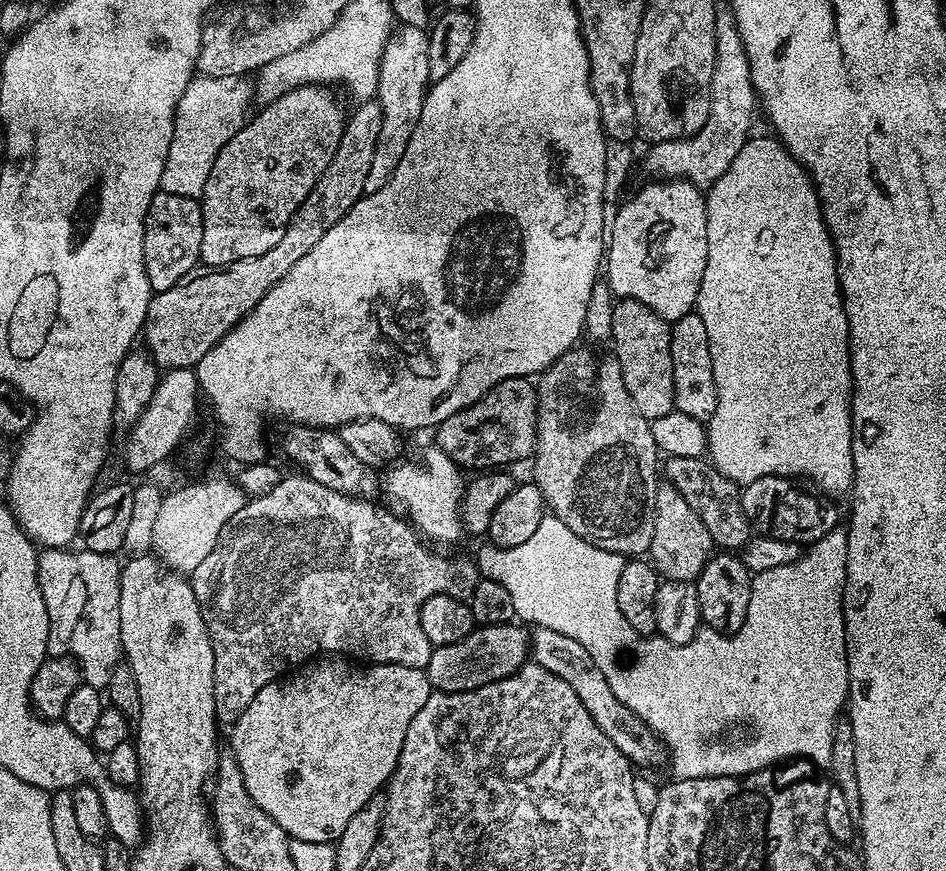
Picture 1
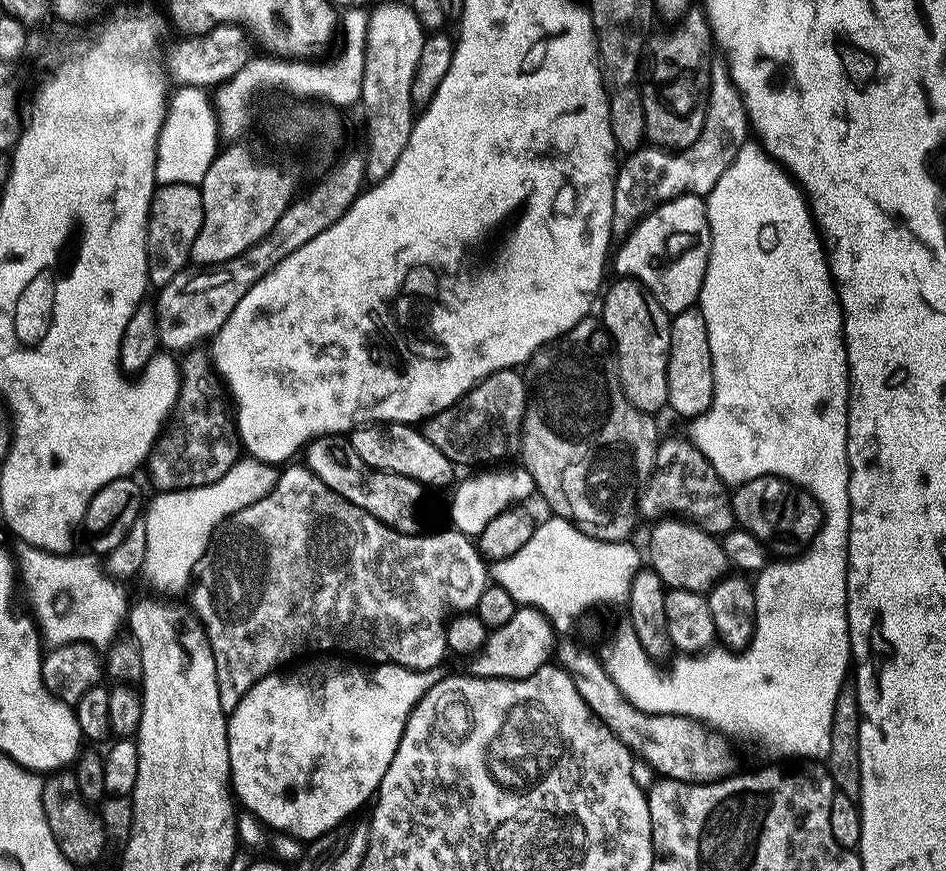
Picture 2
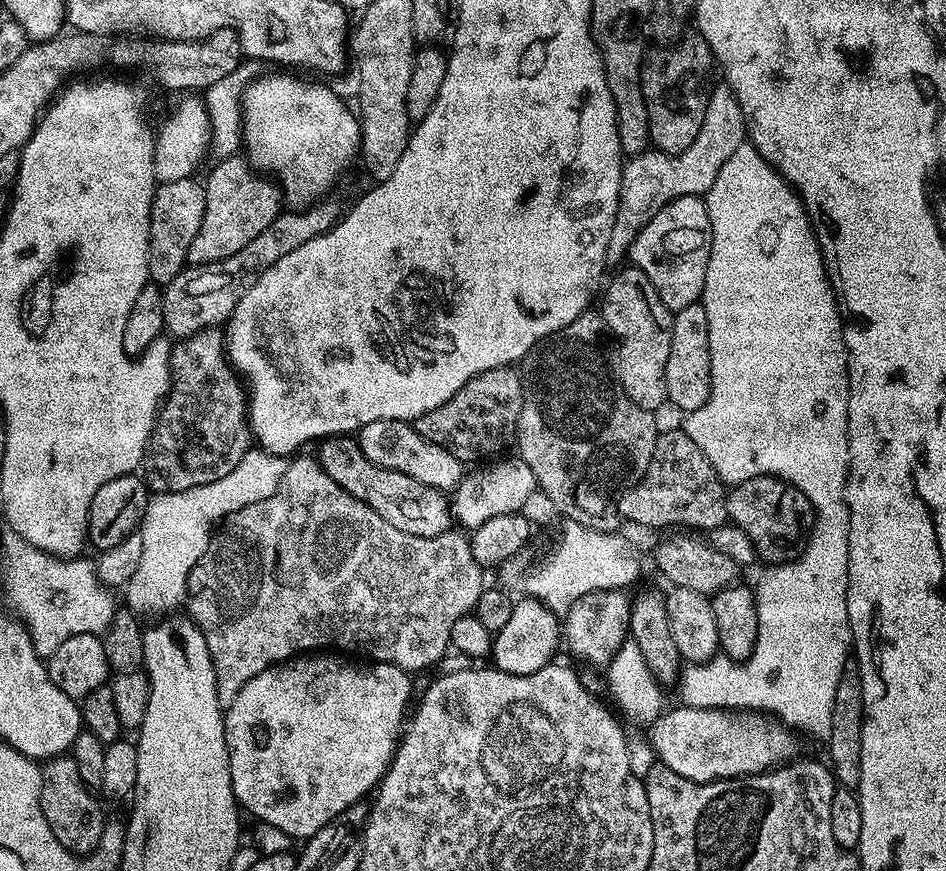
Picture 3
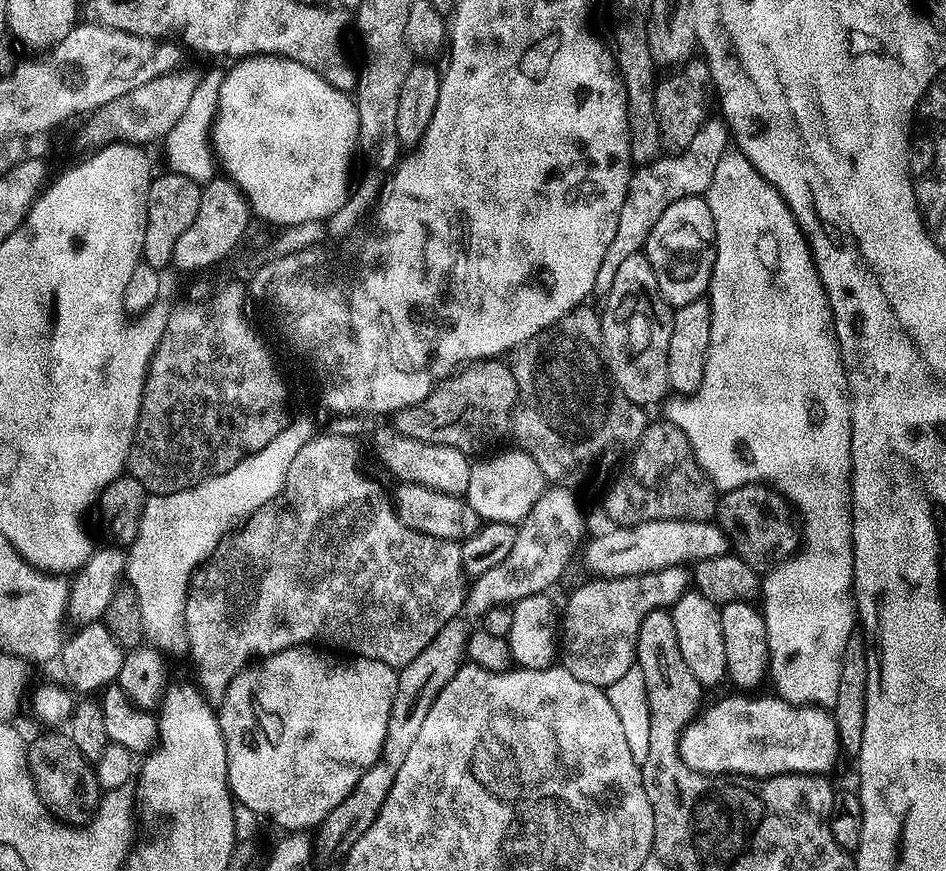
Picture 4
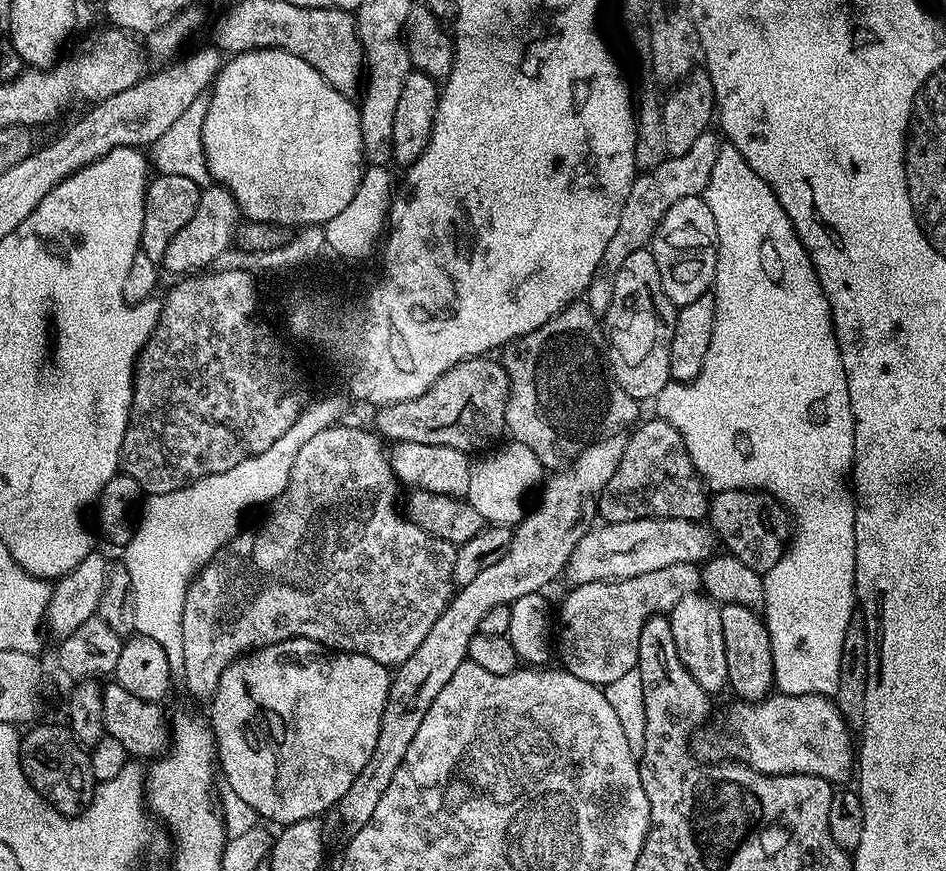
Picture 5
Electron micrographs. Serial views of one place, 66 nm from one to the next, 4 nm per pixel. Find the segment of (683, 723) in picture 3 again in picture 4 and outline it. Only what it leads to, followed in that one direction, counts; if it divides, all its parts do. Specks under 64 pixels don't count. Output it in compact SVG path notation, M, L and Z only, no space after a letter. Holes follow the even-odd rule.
M736 694L740 696L724 696L717 704L712 704L703 709L697 715L696 719L689 721L685 725L683 731L680 733L680 741L678 747L680 749L680 758L684 765L691 770L691 772L701 772L704 776L727 776L729 774L734 776L754 776L763 778L765 776L786 776L789 772L799 772L801 774L828 774L831 773L831 768L836 764L836 756L841 755L841 748L839 738L836 734L835 722L833 717L827 711L819 709L815 706L795 706L786 703L774 694L764 696L759 700L756 694Z

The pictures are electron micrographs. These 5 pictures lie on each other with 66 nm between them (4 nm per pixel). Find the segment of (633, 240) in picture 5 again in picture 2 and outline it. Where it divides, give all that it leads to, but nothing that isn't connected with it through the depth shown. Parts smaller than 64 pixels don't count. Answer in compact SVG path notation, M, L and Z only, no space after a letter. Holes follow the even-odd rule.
M718 58L711 61L711 80L709 82L708 106L705 114L705 122L701 134L688 148L679 150L665 150L662 147L641 146L635 152L625 155L622 163L616 170L614 182L614 218L612 219L612 231L616 234L627 234L642 220L657 204L663 204L665 200L673 200L675 196L699 196L707 197L710 190L714 190L714 182L722 178L726 166L734 162L734 154L742 150L742 146L749 143L750 125L748 115L744 109L744 99L736 88L735 81L729 72L729 61Z

